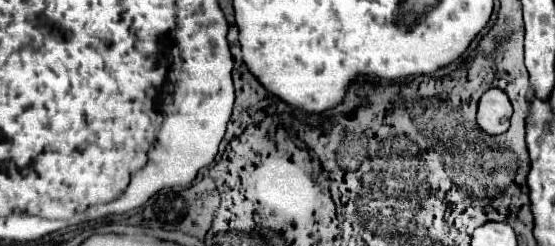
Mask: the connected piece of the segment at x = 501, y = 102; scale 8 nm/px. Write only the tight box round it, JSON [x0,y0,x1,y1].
[477,89,513,135]

